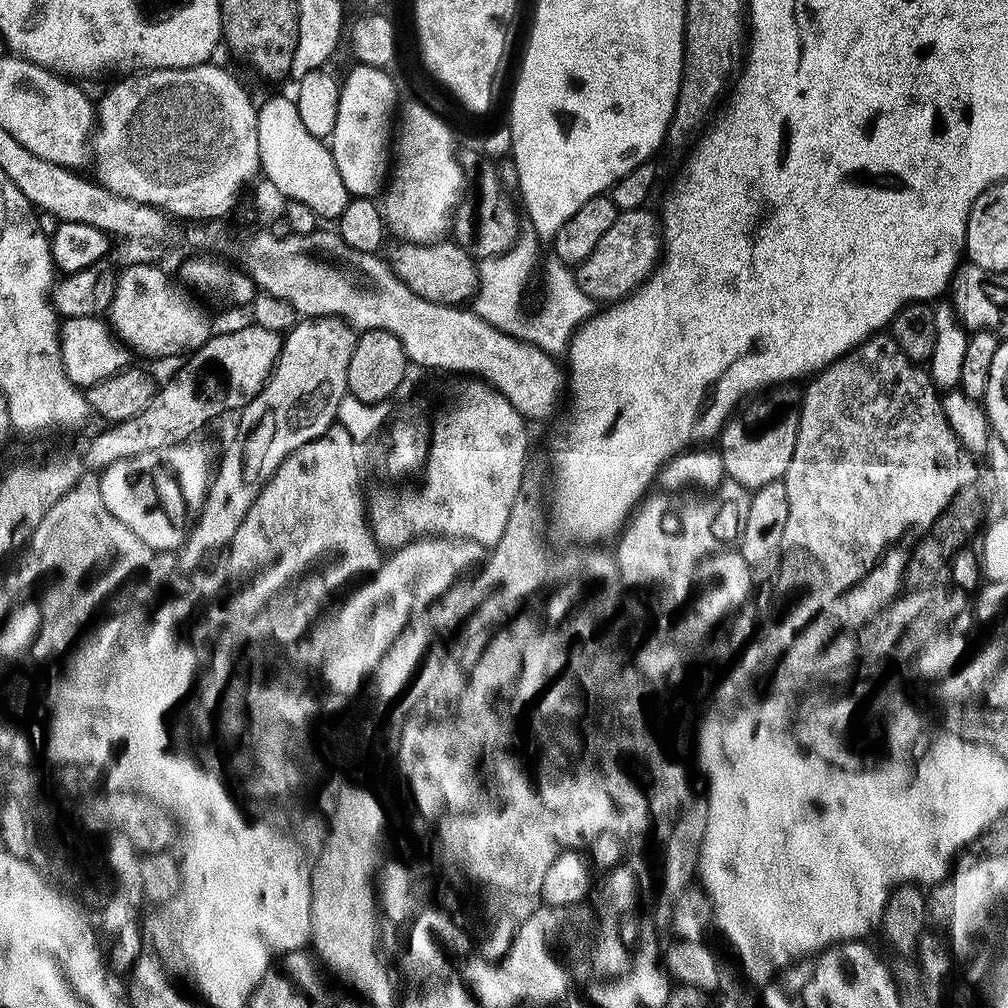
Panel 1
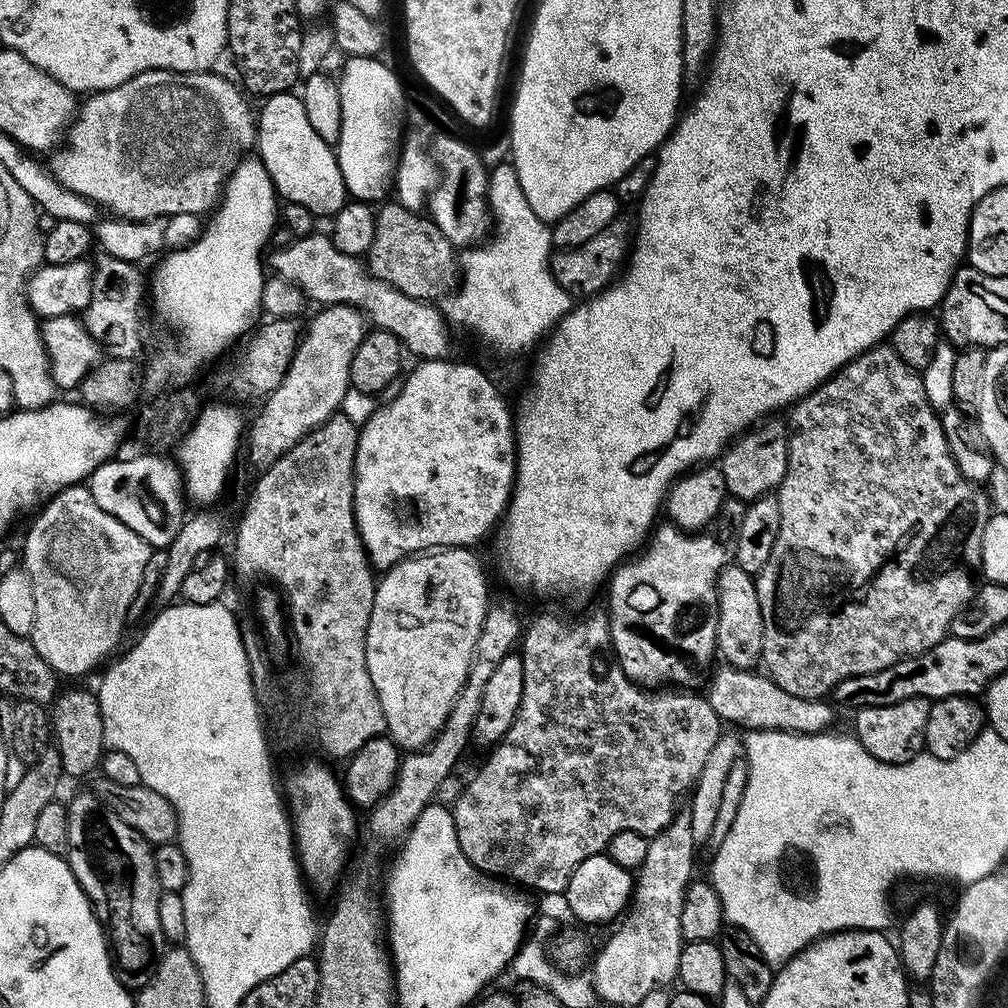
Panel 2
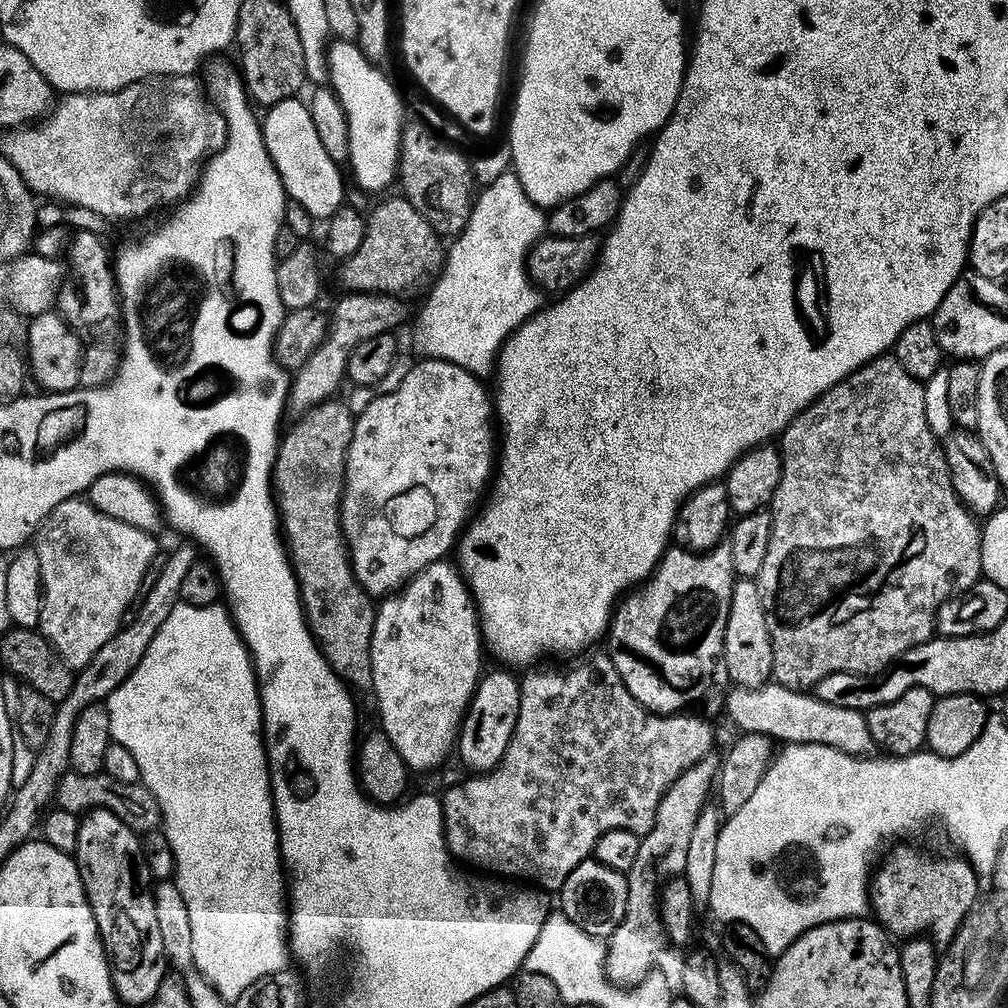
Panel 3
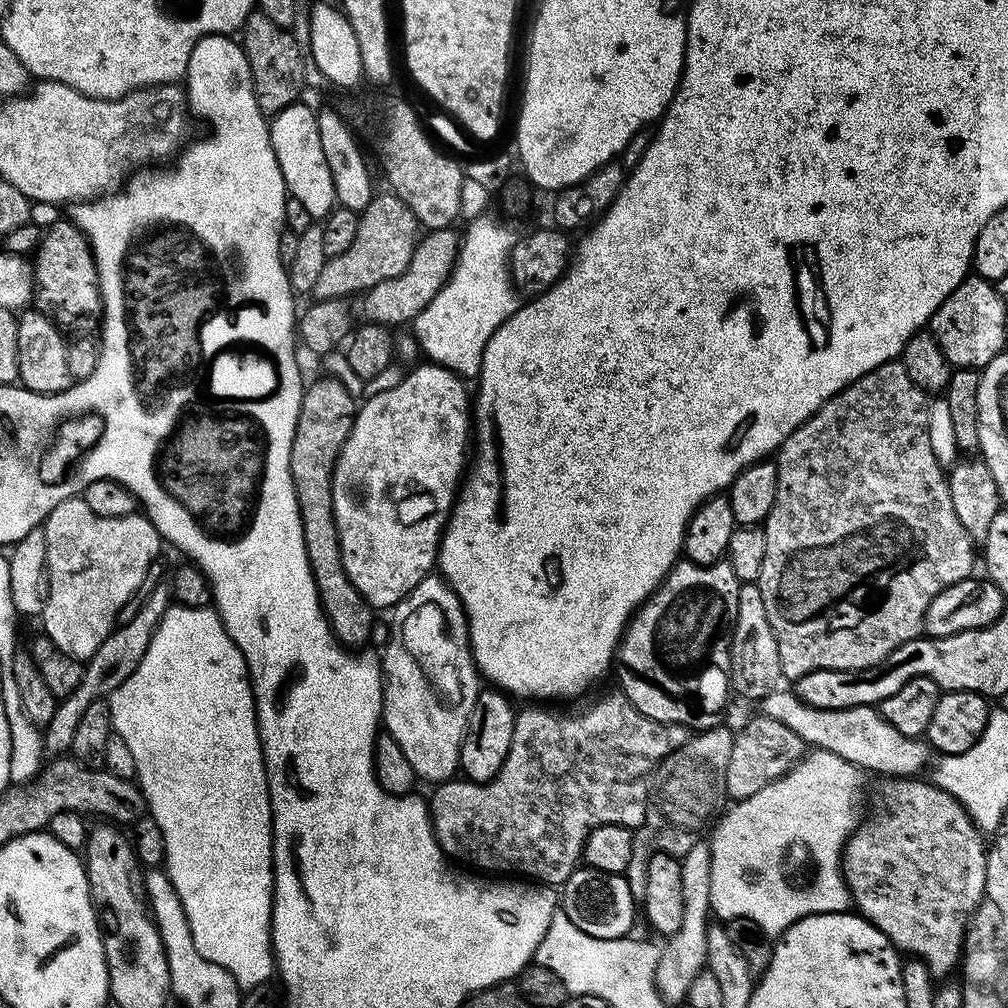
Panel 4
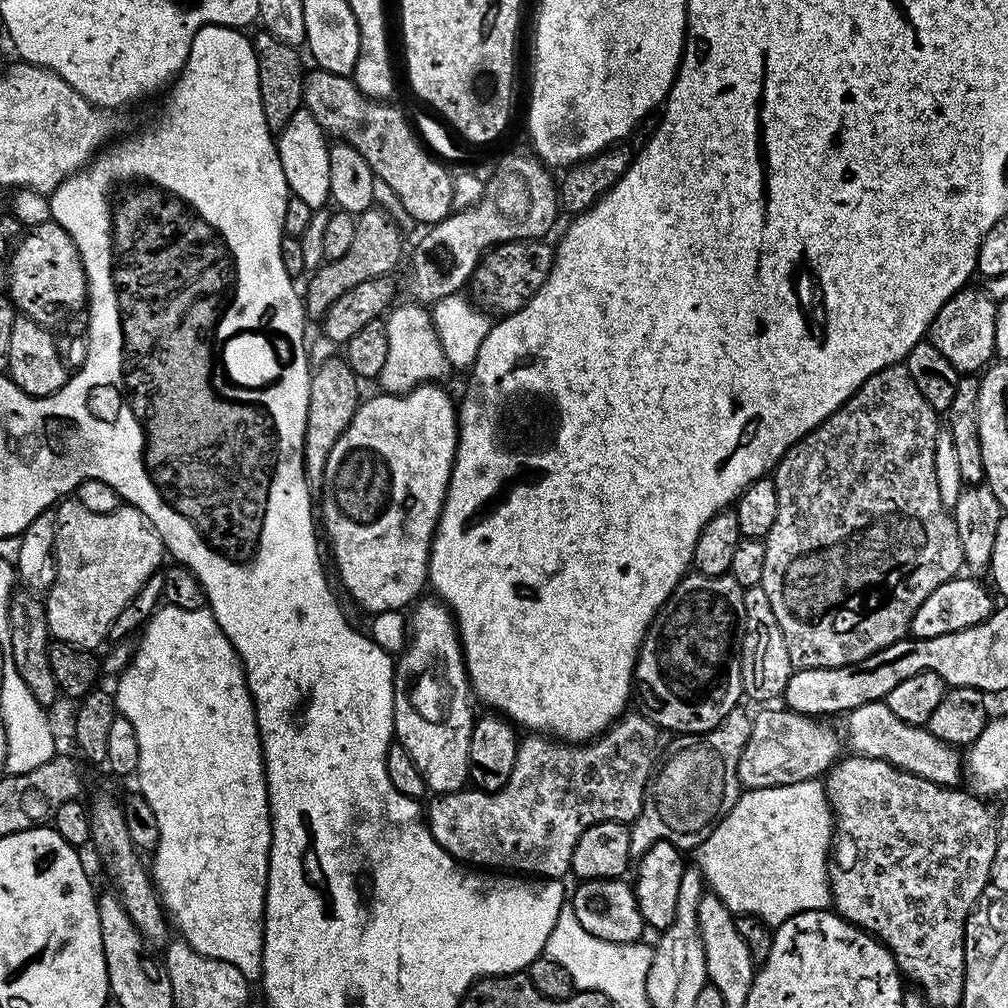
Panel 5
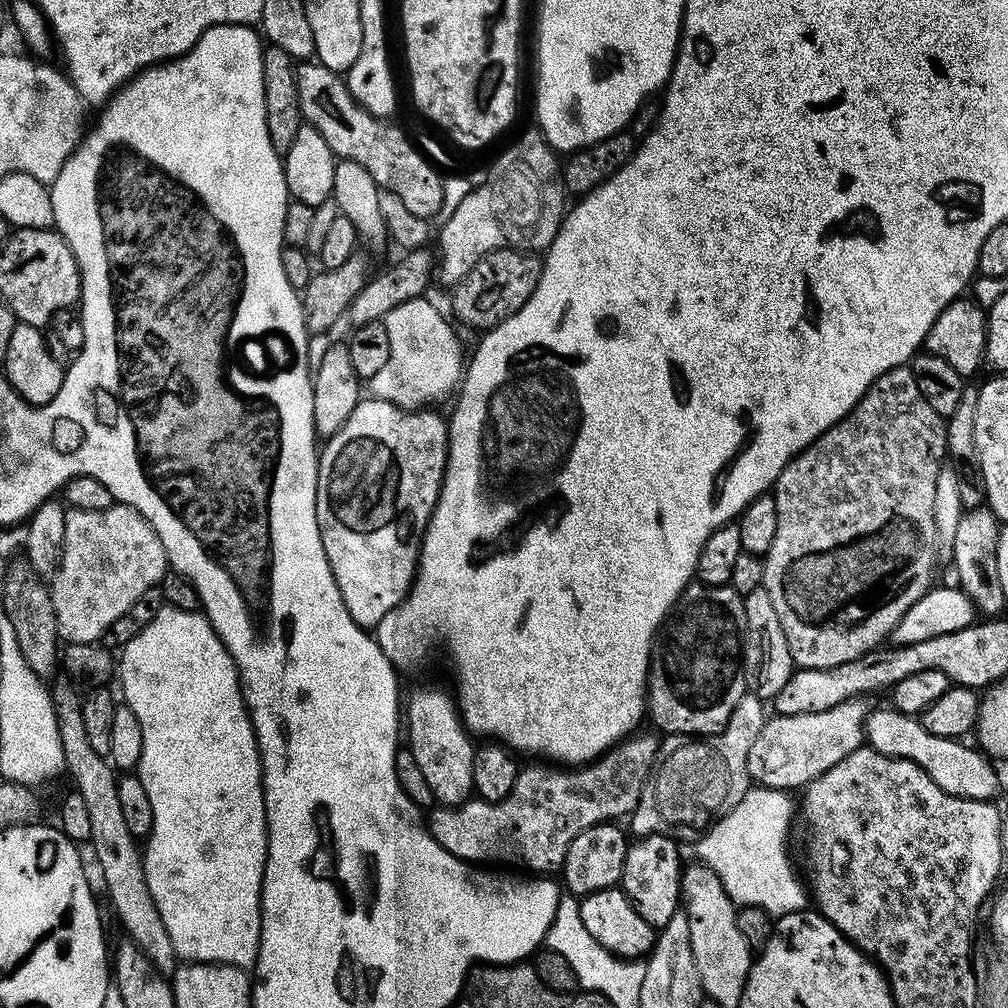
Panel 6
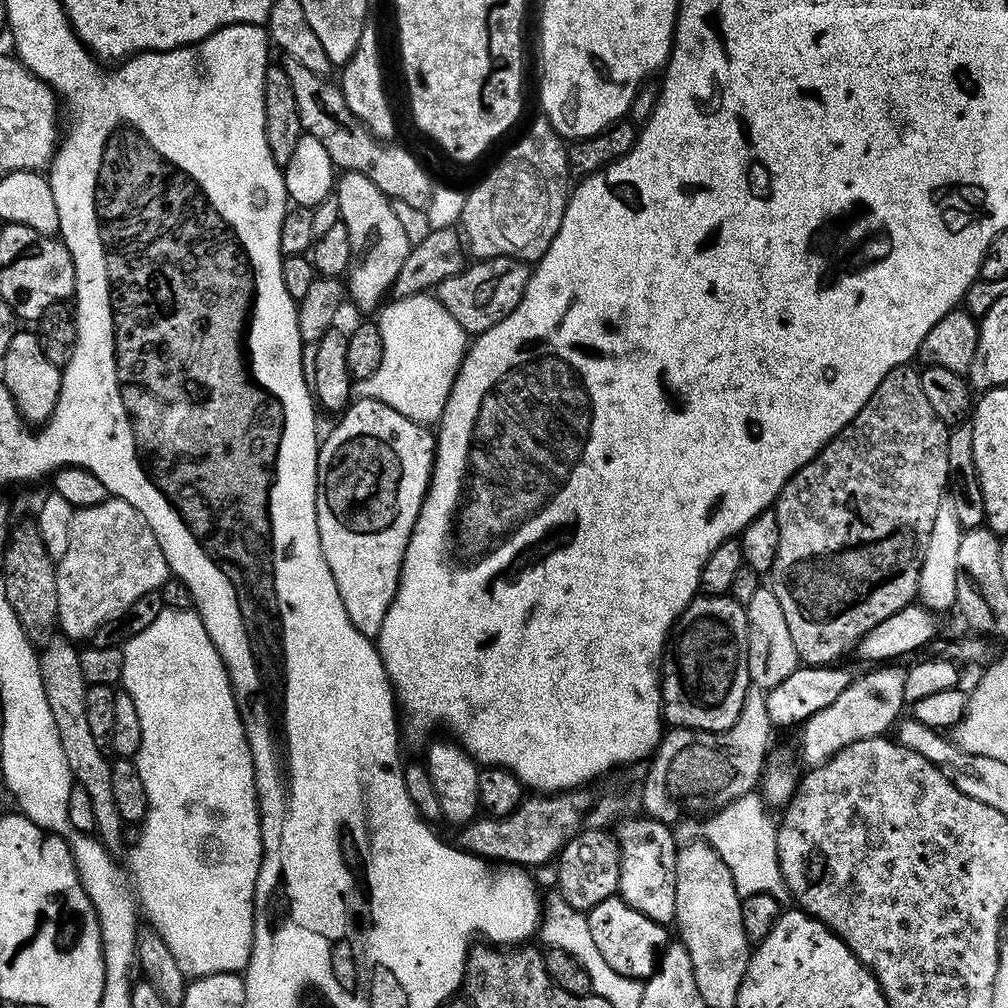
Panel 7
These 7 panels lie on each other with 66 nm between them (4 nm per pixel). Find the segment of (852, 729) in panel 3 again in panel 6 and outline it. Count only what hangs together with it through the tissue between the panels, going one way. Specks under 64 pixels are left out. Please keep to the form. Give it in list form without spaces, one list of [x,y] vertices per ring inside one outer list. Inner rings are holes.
[[[891,706],[880,708],[877,712],[876,709],[869,711],[866,740],[871,748],[882,754],[906,758],[922,766],[922,770],[926,770],[926,774],[930,774],[930,778],[952,796],[965,796],[971,800],[993,799],[992,795],[996,792],[996,772],[988,765],[985,753],[964,744],[968,742],[963,739],[951,740],[938,738],[938,734],[930,734],[930,730],[926,730],[926,726],[922,726],[916,716],[897,712]]]

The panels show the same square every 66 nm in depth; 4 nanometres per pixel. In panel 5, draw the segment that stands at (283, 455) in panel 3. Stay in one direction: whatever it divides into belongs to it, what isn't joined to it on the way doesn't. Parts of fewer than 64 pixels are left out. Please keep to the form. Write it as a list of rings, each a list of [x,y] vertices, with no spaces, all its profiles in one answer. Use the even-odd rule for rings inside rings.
[[[339,355],[336,356],[312,368],[310,406],[306,410],[306,434],[304,435],[304,473],[309,485],[312,486],[323,485],[326,458],[330,458],[330,450],[334,450],[334,442],[342,438],[346,426],[350,426],[357,408],[362,403],[361,381],[354,374],[354,370],[350,370],[348,361]]]

